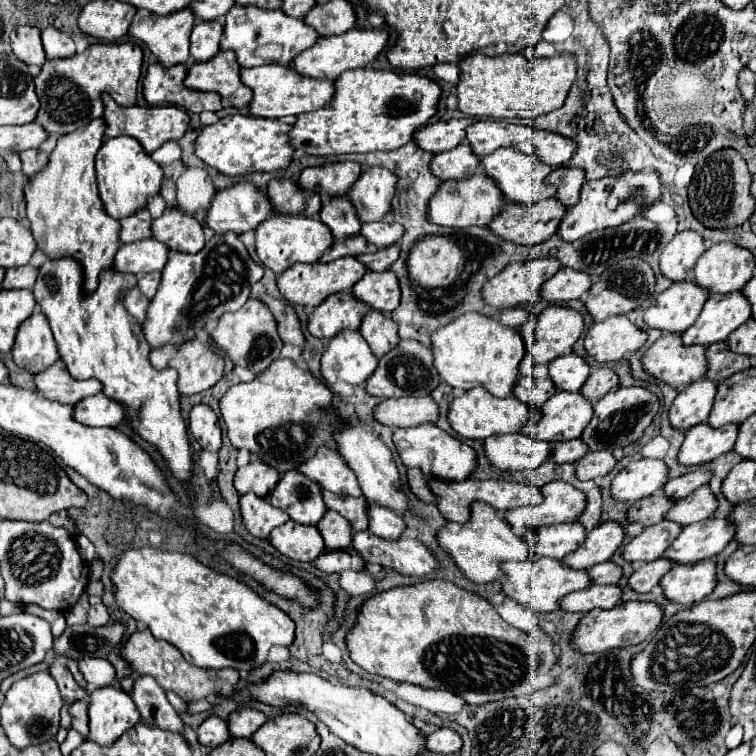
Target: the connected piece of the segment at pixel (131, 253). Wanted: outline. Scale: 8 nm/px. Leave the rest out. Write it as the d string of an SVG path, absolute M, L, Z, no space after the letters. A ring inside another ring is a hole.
M141 240L141 242L131 242L131 244L121 244L115 256L113 270L115 272L125 272L125 274L135 274L135 276L145 276L155 270L163 270L165 260L169 258L169 250L153 240Z

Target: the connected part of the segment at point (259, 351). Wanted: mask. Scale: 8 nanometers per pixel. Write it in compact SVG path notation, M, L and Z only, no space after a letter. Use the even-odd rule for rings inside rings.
M249 298L237 312L227 312L225 316L221 316L215 330L211 332L211 338L219 348L225 350L235 366L245 366L255 374L261 374L273 360L277 360L283 348L271 312L265 310L265 306L255 298Z

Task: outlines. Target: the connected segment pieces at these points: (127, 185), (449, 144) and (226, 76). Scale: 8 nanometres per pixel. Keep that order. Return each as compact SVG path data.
M129 136L107 138L101 144L95 156L95 172L97 172L97 186L99 186L105 212L115 220L121 220L145 208L147 198L159 194L161 178L163 178L161 166L141 148L141 144L135 138Z
M465 118L465 120L425 124L413 134L413 142L415 142L417 148L421 148L425 152L439 154L439 152L451 150L457 144L461 144L465 140L465 128L473 122L477 122L477 120Z
M231 50L219 52L207 62L193 62L187 68L187 76L183 82L191 90L217 92L239 110L245 110L253 96L251 88L241 84L239 64Z

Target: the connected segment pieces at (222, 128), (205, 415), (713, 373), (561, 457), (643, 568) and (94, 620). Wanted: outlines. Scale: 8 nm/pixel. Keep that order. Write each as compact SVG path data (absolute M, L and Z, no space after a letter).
M245 114L225 116L199 132L195 140L195 156L225 176L243 176L249 172L275 172L287 168L295 152L287 136L289 128L289 124L269 118L255 118Z
M197 404L191 408L189 430L203 450L217 452L221 448L221 428L215 412L209 406Z
M713 344L707 348L707 378L711 382L721 382L737 372L743 372L751 366L751 360L747 356L729 352L729 348L725 348L725 344Z
M567 440L567 442L557 442L553 444L553 450L551 450L551 460L557 462L557 464L573 464L577 462L581 456L587 454L587 448L585 444L581 444L581 440Z
M655 560L655 562L645 562L645 564L639 564L639 568L633 570L633 574L629 576L627 580L627 586L631 590L635 590L637 594L645 594L645 592L651 592L653 586L659 584L661 576L673 568L673 564L669 564L669 560Z
M95 604L89 608L89 612L87 612L89 626L105 626L107 622L109 622L109 614L107 614L107 608L103 604Z

